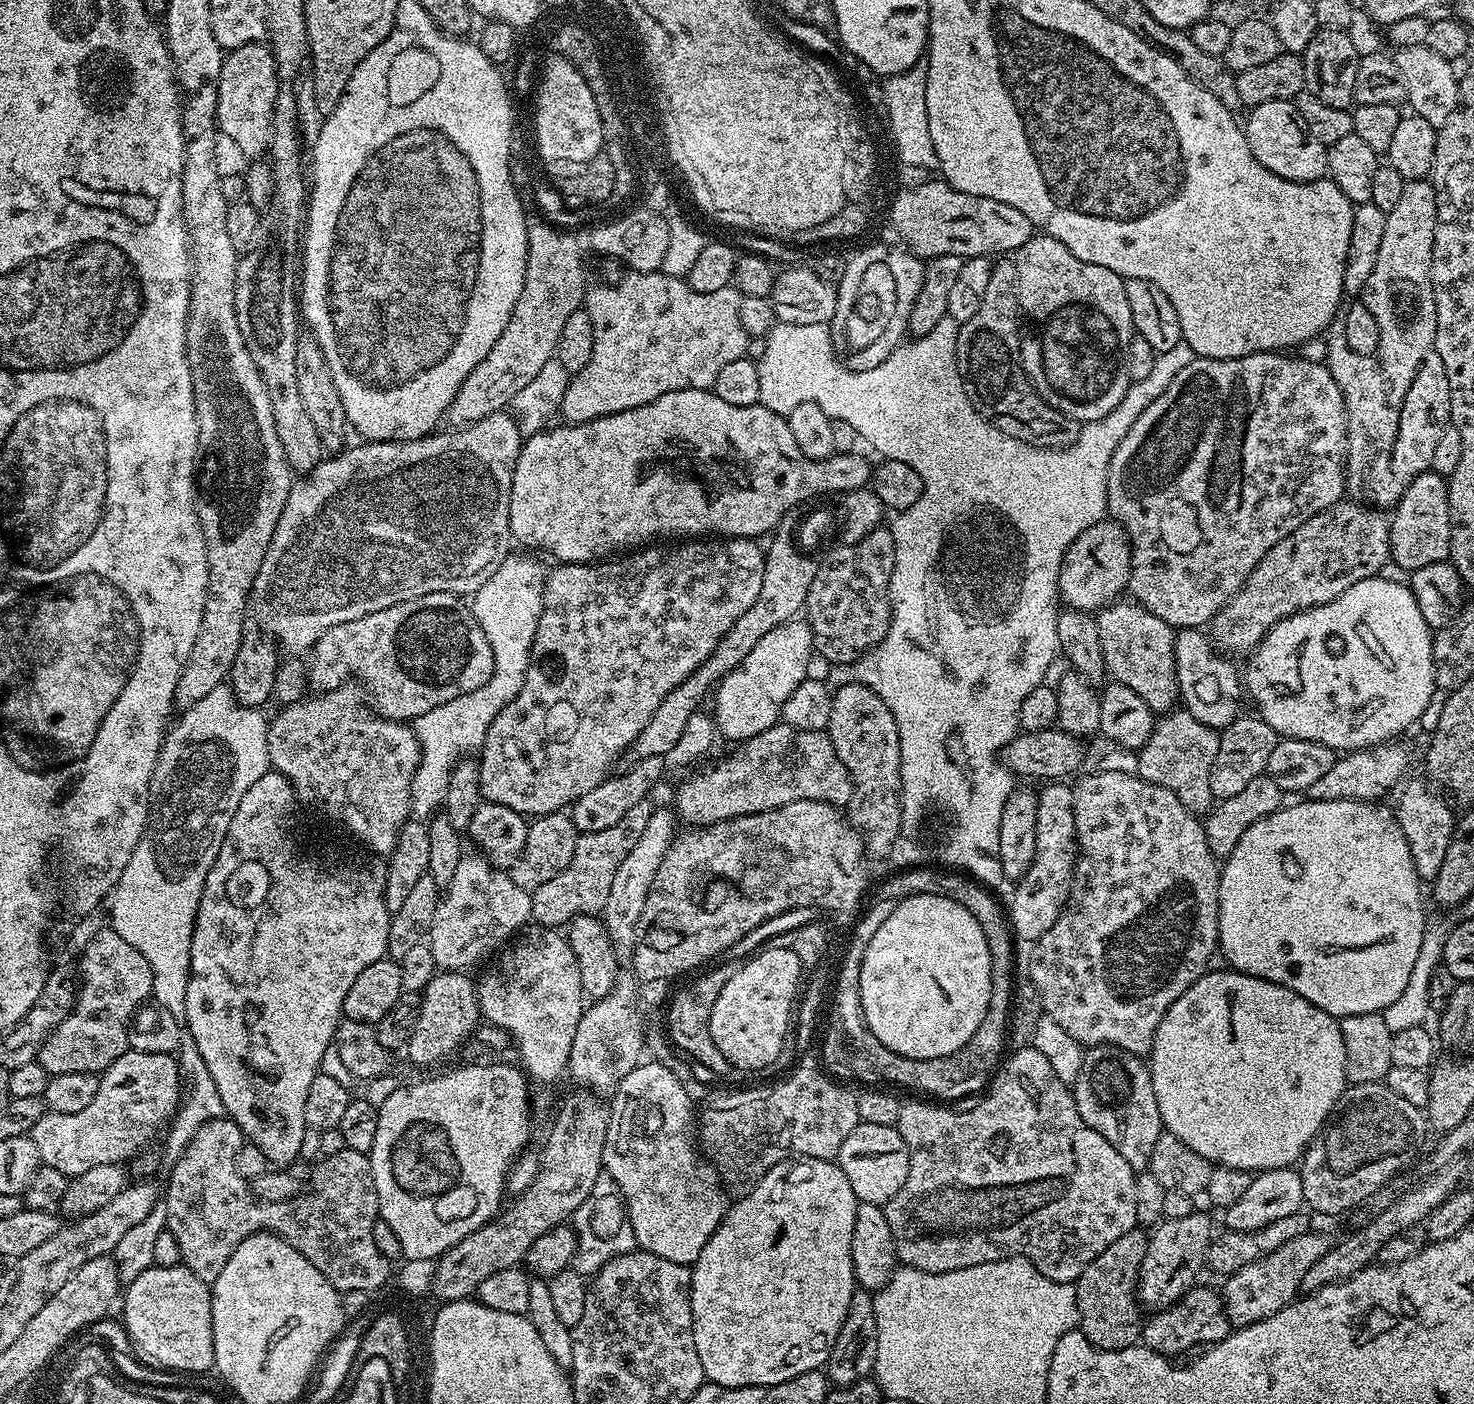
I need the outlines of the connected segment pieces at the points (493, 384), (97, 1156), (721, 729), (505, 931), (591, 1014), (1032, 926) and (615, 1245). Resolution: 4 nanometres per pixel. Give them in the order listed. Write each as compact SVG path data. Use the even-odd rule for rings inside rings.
M547 222L533 223L528 230L528 253L526 254L526 274L522 282L522 294L518 294L518 302L514 306L514 314L510 314L510 322L506 322L506 330L502 330L502 338L498 338L498 342L494 342L494 350L490 350L490 354L486 354L486 358L482 358L482 362L478 362L478 366L474 366L474 370L470 370L470 374L466 378L466 382L462 382L462 386L458 390L458 394L448 407L446 413L447 419L453 420L453 425L467 426L478 422L482 418L486 418L495 412L503 412L511 405L512 400L515 399L518 393L525 389L527 385L535 377L537 377L538 370L541 370L546 361L555 357L556 347L558 346L558 334L562 334L562 326L566 322L566 318L570 318L570 314L581 311L584 297L586 295L586 283L584 284L584 261L585 257L579 250L579 241L575 235L567 237L562 235L559 229Z
M126 1051L110 1066L99 1073L98 1094L85 1106L79 1114L58 1114L45 1111L38 1122L34 1122L30 1133L34 1146L38 1146L41 1164L54 1166L54 1170L62 1170L69 1178L78 1174L86 1174L94 1166L107 1164L123 1165L124 1160L140 1152L156 1136L160 1127L165 1127L177 1113L182 1099L182 1075L177 1057L171 1052L166 1054L146 1054L145 1052Z
M803 619L787 620L782 626L765 634L742 658L733 672L727 672L715 685L716 714L715 731L731 742L743 742L770 730L781 719L783 704L799 684L809 679L808 659L813 659L812 631Z
M465 854L458 862L458 871L443 889L438 910L434 910L434 922L428 931L426 943L434 954L437 969L445 972L472 970L483 956L503 949L532 920L532 894L518 886L503 868L495 868L483 854Z
M617 975L611 994L585 1007L578 1030L574 1030L574 1046L570 1046L567 1071L597 1094L604 1094L607 1088L608 1091L615 1089L620 1079L636 1068L636 1055L645 1051L644 1025L641 1013L635 1008L636 992L631 988L633 977L629 976Z
M1048 782L1038 792L1038 818L1034 838L1034 860L1026 874L1015 881L1012 905L1006 915L1017 941L1034 942L1058 922L1060 912L1068 902L1072 871L1076 865L1076 827L1072 813L1072 789L1064 782Z
M601 1174L598 1182L594 1182L594 1190L590 1190L590 1198L586 1198L582 1206L578 1206L570 1224L576 1230L576 1253L571 1267L575 1268L576 1273L582 1277L591 1278L598 1270L602 1270L602 1266L606 1266L606 1262L627 1252L637 1251L634 1226L630 1226L624 1197L620 1195L620 1189L606 1174Z

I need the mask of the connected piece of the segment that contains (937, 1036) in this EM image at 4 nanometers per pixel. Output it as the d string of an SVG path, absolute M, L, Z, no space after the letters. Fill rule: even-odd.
M934 894L904 897L889 911L882 926L878 926L858 964L858 999L869 1030L878 1042L882 1042L882 1046L906 1058L925 1060L954 1054L974 1038L974 1030L978 1030L978 1026L982 1026L982 1018L986 1018L992 989L990 946L986 946L982 926L974 922L974 914L950 898Z

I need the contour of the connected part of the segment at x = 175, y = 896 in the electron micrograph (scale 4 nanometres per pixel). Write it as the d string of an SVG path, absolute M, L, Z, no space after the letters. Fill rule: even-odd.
M227 683L214 686L206 698L194 706L183 709L180 721L165 735L160 748L160 757L154 766L152 781L148 787L148 825L144 828L122 878L110 893L112 920L110 926L146 962L152 971L151 999L161 1008L186 1014L186 986L190 970L190 946L196 921L196 911L202 898L206 874L220 853L230 818L242 802L242 794L258 782L270 770L268 763L268 725L265 713L259 708L243 708L236 703L231 687Z

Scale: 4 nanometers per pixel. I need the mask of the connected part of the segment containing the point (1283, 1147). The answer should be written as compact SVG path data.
M1209 970L1200 976L1198 982L1191 984L1186 994L1182 994L1182 998L1175 1000L1170 1010L1166 1010L1158 1026L1150 1053L1150 1071L1154 1098L1158 1098L1160 1123L1170 1134L1174 1134L1174 1138L1182 1138L1182 1142L1186 1142L1190 1150L1202 1154L1202 1158L1206 1158L1214 1166L1230 1166L1253 1174L1269 1172L1275 1168L1293 1167L1303 1157L1308 1143L1320 1133L1320 1127L1332 1113L1332 1108L1348 1084L1346 1046L1342 1042L1340 1020L1326 1014L1318 1006L1306 1002L1306 998L1294 994L1294 990L1286 986L1262 978L1254 978L1245 972L1223 971Z

